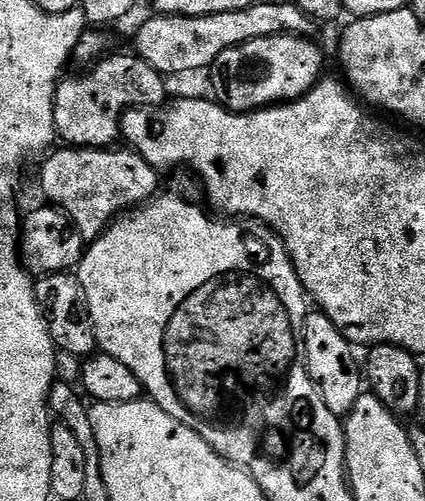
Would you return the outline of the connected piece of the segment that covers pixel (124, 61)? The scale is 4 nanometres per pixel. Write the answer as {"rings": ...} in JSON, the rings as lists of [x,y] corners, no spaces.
{"rings":[[[135,53],[114,54],[99,59],[85,73],[89,73],[85,78],[64,76],[56,83],[54,124],[61,143],[72,148],[115,147],[121,137],[120,120],[127,110],[135,106],[165,105],[169,97],[164,87],[165,75],[150,68],[150,64],[146,64],[146,60]]]}

